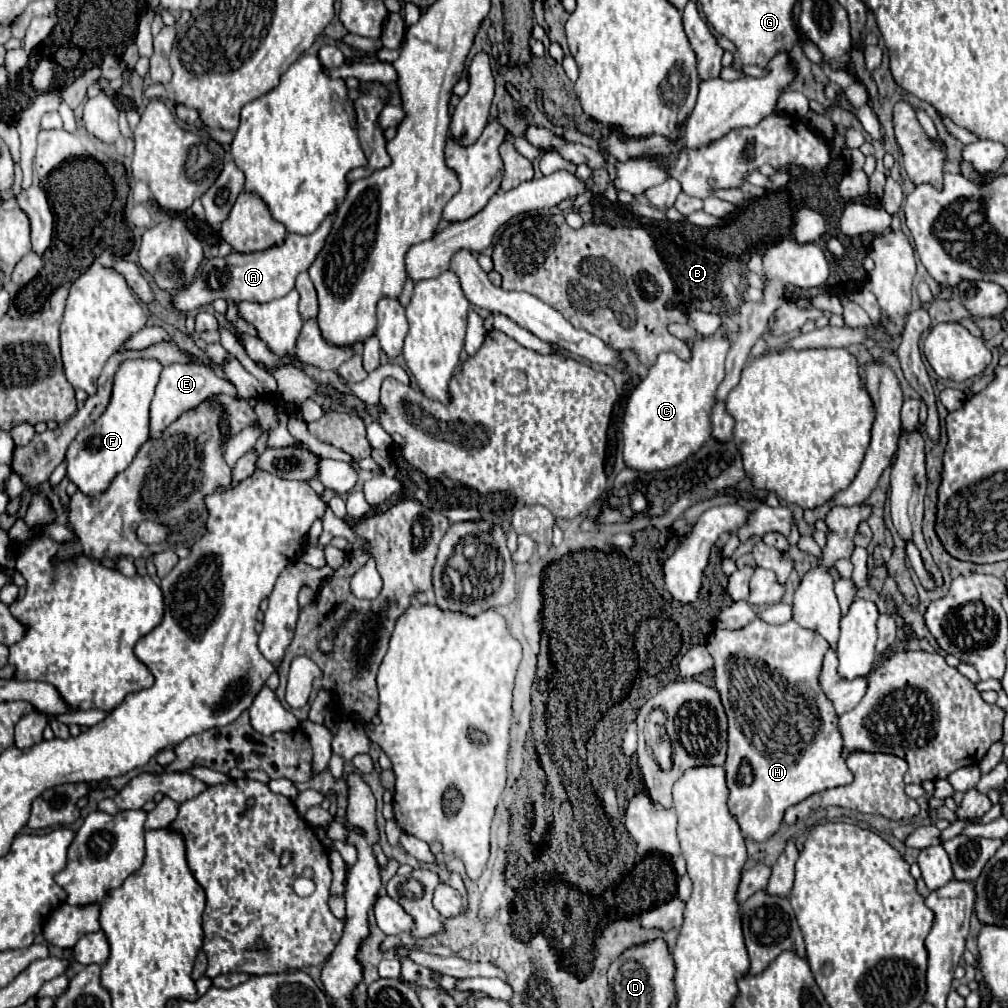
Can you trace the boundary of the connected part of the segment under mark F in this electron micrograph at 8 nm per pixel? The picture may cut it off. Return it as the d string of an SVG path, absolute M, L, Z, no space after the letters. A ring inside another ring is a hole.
M135 358L121 362L113 380L113 394L107 410L99 416L97 422L77 434L65 456L67 478L75 482L83 494L97 496L99 492L103 492L115 478L115 474L131 464L141 444L149 438L149 406L151 396L155 394L155 388L159 384L161 370L163 366L157 360Z

